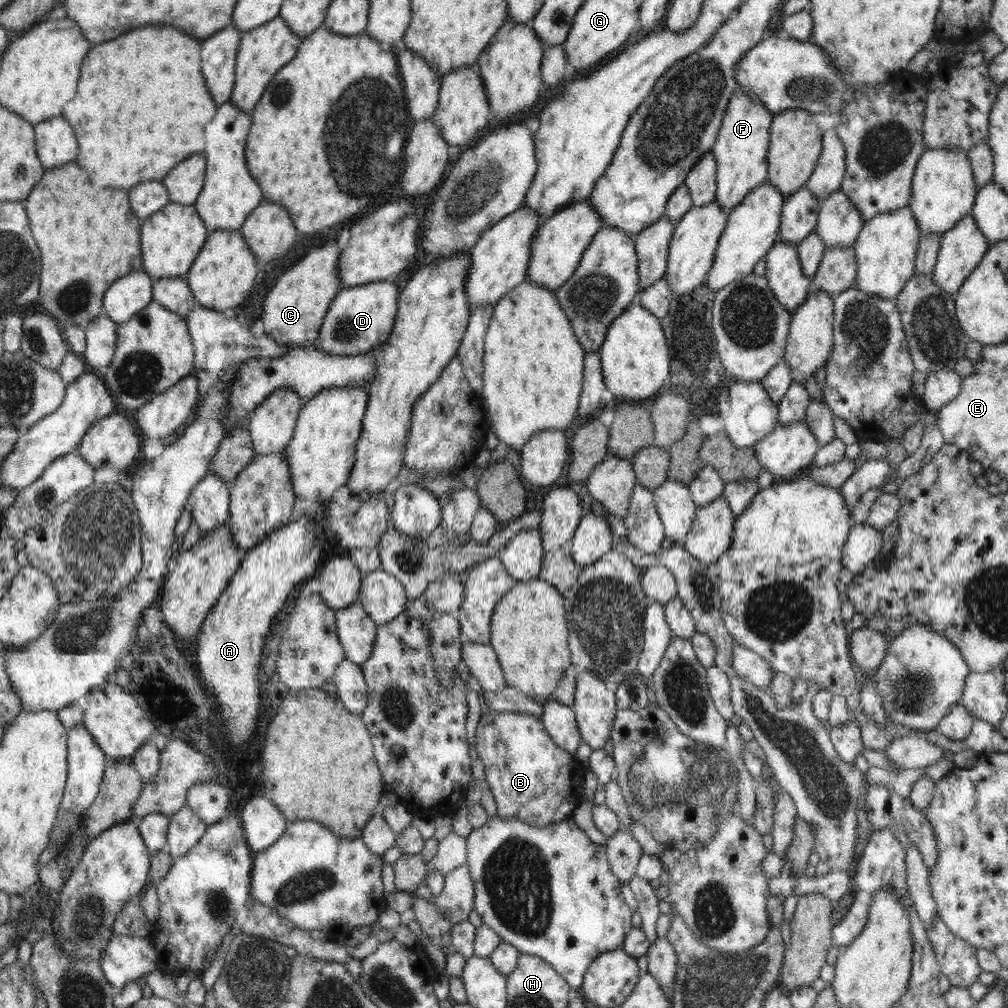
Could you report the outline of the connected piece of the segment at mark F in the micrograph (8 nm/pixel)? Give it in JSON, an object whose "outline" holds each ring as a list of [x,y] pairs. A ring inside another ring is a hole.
{"outline":[[[740,86],[730,96],[728,108],[711,150],[717,164],[715,202],[724,211],[731,211],[753,188],[766,182],[769,132],[773,116],[759,100],[751,98]]]}

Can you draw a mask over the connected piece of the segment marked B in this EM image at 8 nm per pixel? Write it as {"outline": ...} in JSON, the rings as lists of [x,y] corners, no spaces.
{"outline":[[[485,709],[475,738],[475,747],[484,762],[485,780],[495,797],[499,818],[544,827],[571,818],[582,803],[582,793],[574,786],[582,782],[584,768],[580,764],[576,766],[574,755],[560,748],[548,736],[538,717],[518,711]]]}

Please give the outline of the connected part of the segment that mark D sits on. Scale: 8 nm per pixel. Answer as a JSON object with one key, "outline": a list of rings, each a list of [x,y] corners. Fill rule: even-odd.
{"outline":[[[393,279],[368,282],[358,286],[344,286],[332,299],[331,308],[318,334],[318,345],[326,355],[358,356],[376,352],[388,342],[398,312],[398,287]]]}

